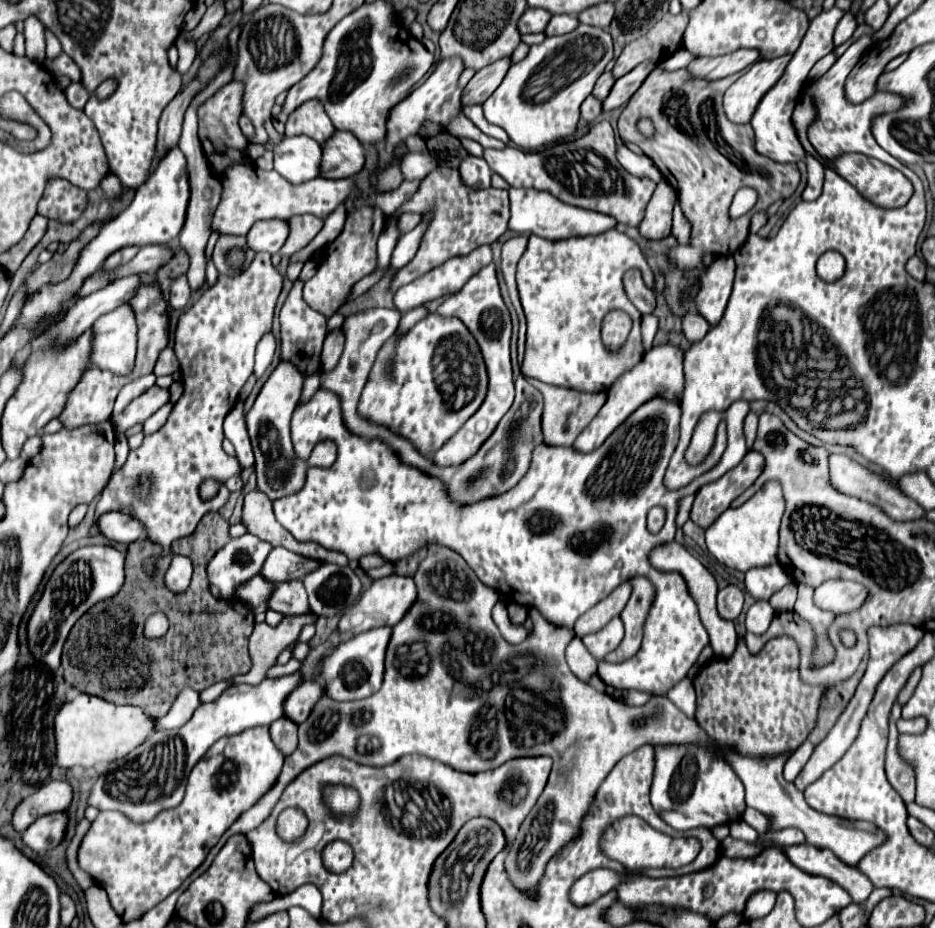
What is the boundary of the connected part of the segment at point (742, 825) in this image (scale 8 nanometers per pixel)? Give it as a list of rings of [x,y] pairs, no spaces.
[[[739,819],[739,821],[733,821],[729,825],[729,837],[739,839],[739,841],[747,841],[747,843],[753,843],[759,835],[753,833],[753,829],[743,819]]]

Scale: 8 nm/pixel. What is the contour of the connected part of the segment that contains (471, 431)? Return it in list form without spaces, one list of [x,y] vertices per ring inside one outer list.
[[[495,263],[485,265],[479,273],[475,273],[461,291],[453,293],[449,299],[445,299],[439,309],[439,315],[455,315],[465,323],[467,329],[471,329],[475,341],[479,343],[483,361],[487,365],[487,375],[489,375],[489,389],[485,395],[485,401],[481,407],[475,411],[473,417],[465,421],[465,425],[433,455],[433,461],[437,465],[457,465],[465,459],[469,459],[479,447],[489,433],[497,427],[497,421],[507,413],[509,405],[513,403],[513,377],[511,377],[511,359],[509,359],[509,341],[511,341],[511,315],[509,309],[503,303],[499,281],[497,281],[497,271]]]

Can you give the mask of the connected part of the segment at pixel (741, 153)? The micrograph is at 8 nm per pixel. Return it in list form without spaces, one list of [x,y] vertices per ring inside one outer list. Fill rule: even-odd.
[[[655,67],[637,93],[623,109],[617,131],[625,143],[635,143],[657,167],[665,167],[667,181],[677,189],[683,215],[693,225],[687,245],[675,245],[665,251],[665,259],[677,269],[695,269],[705,255],[733,255],[749,235],[749,221],[755,213],[767,209],[779,199],[787,199],[799,185],[799,169],[795,163],[777,163],[755,151],[751,125],[739,125],[727,119],[723,111],[723,93],[733,83],[733,75],[721,81],[693,77],[687,69],[661,71]],[[637,117],[649,119],[655,133],[643,135],[637,129]],[[741,187],[753,187],[759,193],[755,207],[731,221],[727,209],[733,195]]]

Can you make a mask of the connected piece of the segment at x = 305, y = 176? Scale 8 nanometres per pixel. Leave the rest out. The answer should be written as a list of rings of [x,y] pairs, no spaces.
[[[305,135],[285,137],[273,149],[275,171],[291,183],[303,183],[319,177],[321,171],[321,145]]]

